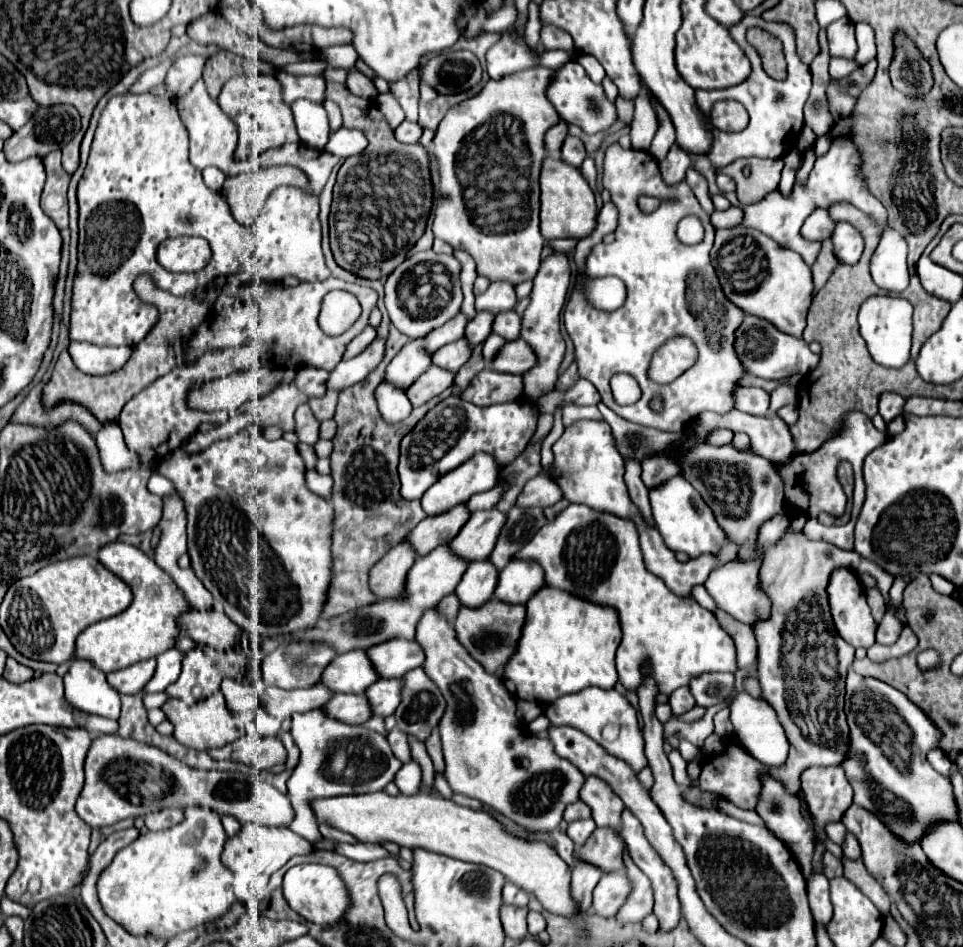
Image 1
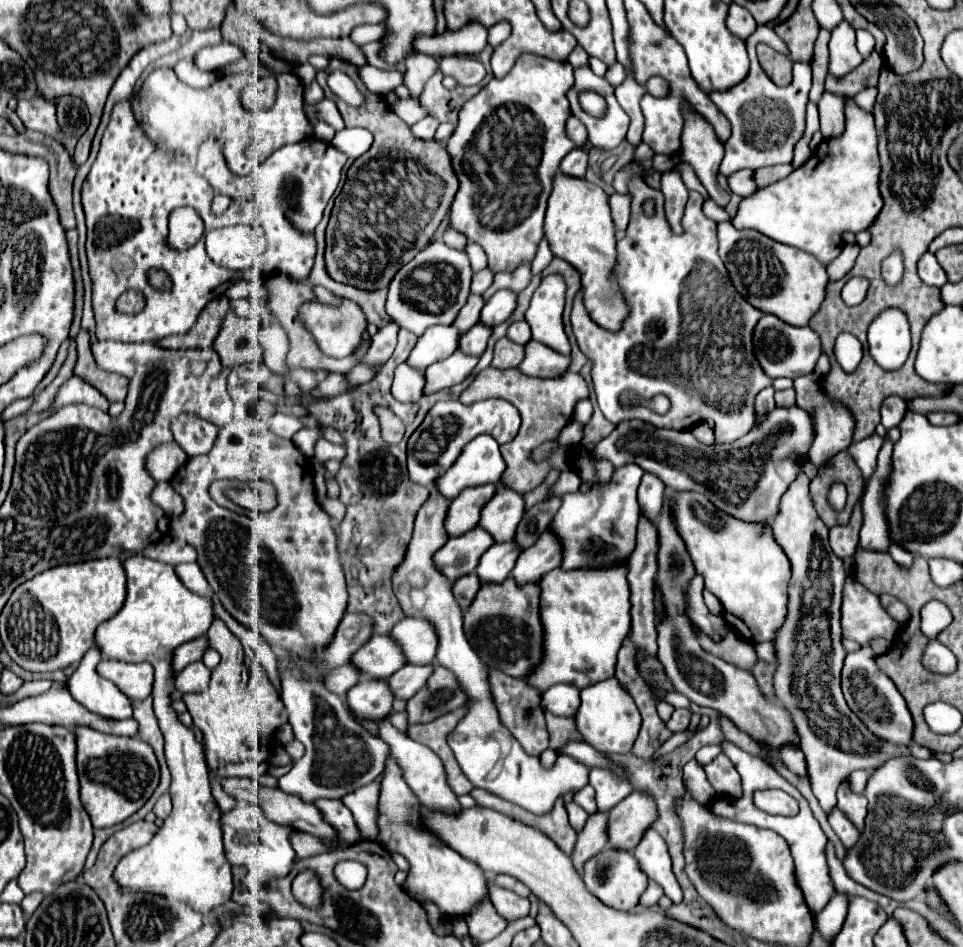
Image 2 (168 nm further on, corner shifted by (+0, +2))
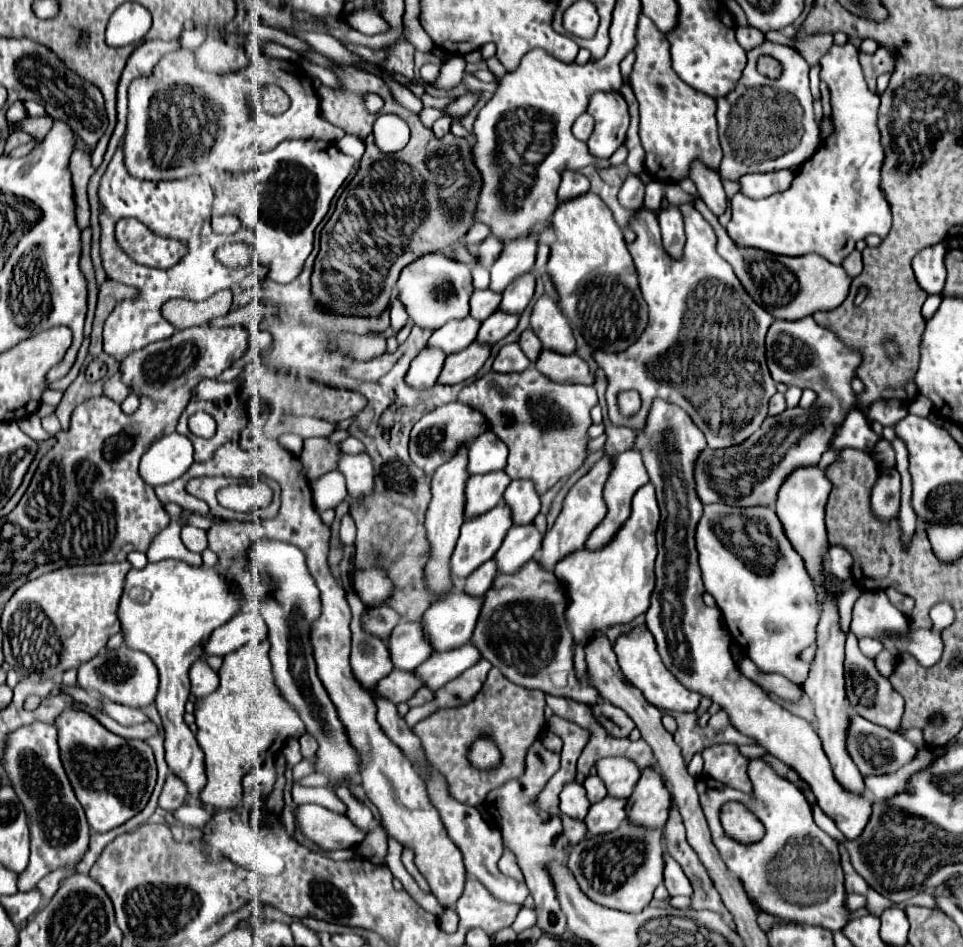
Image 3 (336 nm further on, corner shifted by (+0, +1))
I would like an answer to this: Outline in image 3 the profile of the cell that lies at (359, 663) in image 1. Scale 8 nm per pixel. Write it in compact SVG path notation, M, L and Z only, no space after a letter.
M399 623L389 635L387 647L393 667L401 671L413 671L433 651L425 641L419 623Z

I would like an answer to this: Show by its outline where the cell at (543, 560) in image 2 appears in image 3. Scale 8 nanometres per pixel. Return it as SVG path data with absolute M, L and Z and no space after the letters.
M605 455L567 493L567 497L563 501L563 509L561 509L559 517L555 519L555 525L545 533L543 543L541 543L541 555L539 555L537 561L545 571L547 569L551 571L553 565L557 565L563 557L567 557L575 551L581 551L585 547L585 541L587 541L591 529L595 529L599 525L599 521L605 517L607 509L605 509L601 491L603 491L603 485L605 485L605 477L609 475L609 469L611 469L611 457Z

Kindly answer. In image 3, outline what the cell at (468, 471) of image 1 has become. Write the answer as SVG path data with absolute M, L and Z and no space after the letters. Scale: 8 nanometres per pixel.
M483 433L467 445L467 473L485 475L503 471L507 465L507 445L493 433Z

